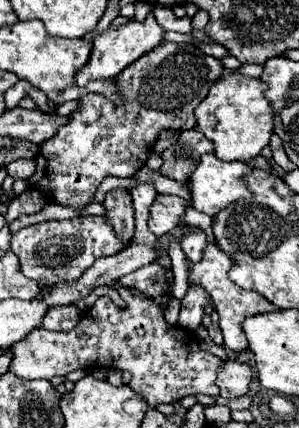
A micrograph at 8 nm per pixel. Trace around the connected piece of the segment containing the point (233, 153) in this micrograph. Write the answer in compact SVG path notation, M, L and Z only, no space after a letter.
M224 71L224 75L210 87L206 99L196 107L198 129L216 145L214 153L222 161L248 163L270 143L274 133L274 115L264 91L264 81L246 77L238 71Z

